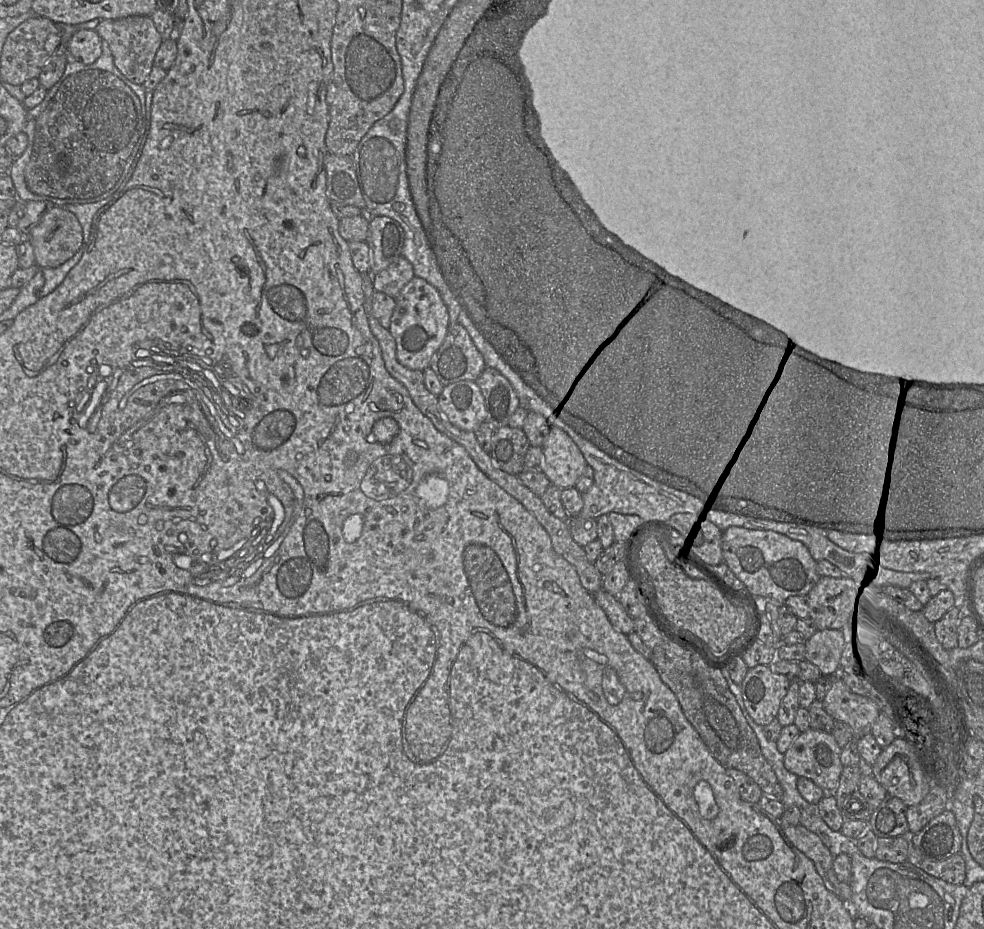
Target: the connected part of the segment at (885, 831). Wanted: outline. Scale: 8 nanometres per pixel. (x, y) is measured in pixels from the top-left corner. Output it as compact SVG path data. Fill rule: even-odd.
M887 796L869 819L869 829L877 838L908 836L907 806L897 797Z

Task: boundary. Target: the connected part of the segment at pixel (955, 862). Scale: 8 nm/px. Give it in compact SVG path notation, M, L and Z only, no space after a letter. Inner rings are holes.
M910 844L907 861L927 874L951 884L961 885L966 878L965 861L960 853L954 854L944 860L934 861L924 857Z

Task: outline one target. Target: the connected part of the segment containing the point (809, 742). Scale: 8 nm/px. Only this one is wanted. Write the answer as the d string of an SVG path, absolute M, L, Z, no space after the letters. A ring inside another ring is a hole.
M809 728L800 732L784 753L784 766L792 774L810 779L825 794L833 794L838 787L844 768L840 759L841 751L842 748L839 747L831 733Z

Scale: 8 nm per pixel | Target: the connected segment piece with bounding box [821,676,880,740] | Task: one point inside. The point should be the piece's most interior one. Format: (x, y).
(858, 712)

